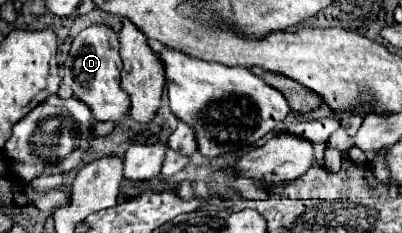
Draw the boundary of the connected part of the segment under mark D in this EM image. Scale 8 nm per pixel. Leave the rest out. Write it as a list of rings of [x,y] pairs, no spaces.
[[[91,25],[83,29],[71,43],[69,57],[65,59],[63,83],[73,89],[73,95],[85,101],[93,109],[95,121],[115,121],[121,123],[129,109],[129,95],[119,83],[121,79],[121,59],[119,59],[119,39],[117,31],[107,25]]]

